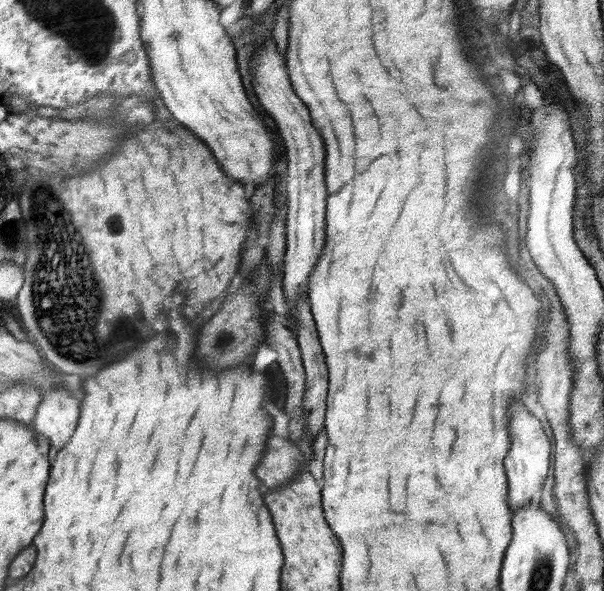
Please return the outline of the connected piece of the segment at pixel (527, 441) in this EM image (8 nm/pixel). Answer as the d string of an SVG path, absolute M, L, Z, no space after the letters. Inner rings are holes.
M521 401L512 403L508 407L508 414L512 414L512 419L508 423L512 445L510 445L508 455L504 457L504 469L508 480L508 507L513 513L516 509L529 505L534 493L540 491L542 483L546 479L546 473L550 469L552 445L540 425L540 420L530 414L528 408Z

